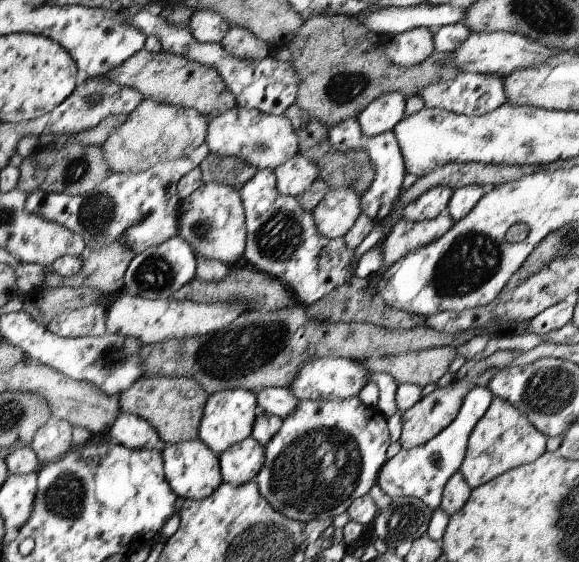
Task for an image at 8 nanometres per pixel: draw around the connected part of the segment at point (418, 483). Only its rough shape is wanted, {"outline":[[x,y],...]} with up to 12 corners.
{"outline":[[465,395],[455,421],[383,464],[376,483],[393,500],[439,508],[469,436],[491,403]]}

